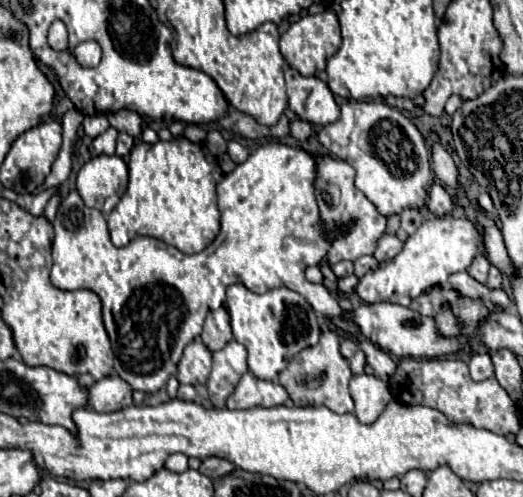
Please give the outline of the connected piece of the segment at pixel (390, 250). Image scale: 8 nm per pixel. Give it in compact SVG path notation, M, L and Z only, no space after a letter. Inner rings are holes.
M383 234L377 242L377 248L375 248L375 258L379 262L385 262L385 260L391 260L393 256L397 256L397 252L401 250L403 242L397 238L397 236L389 236L389 234Z

